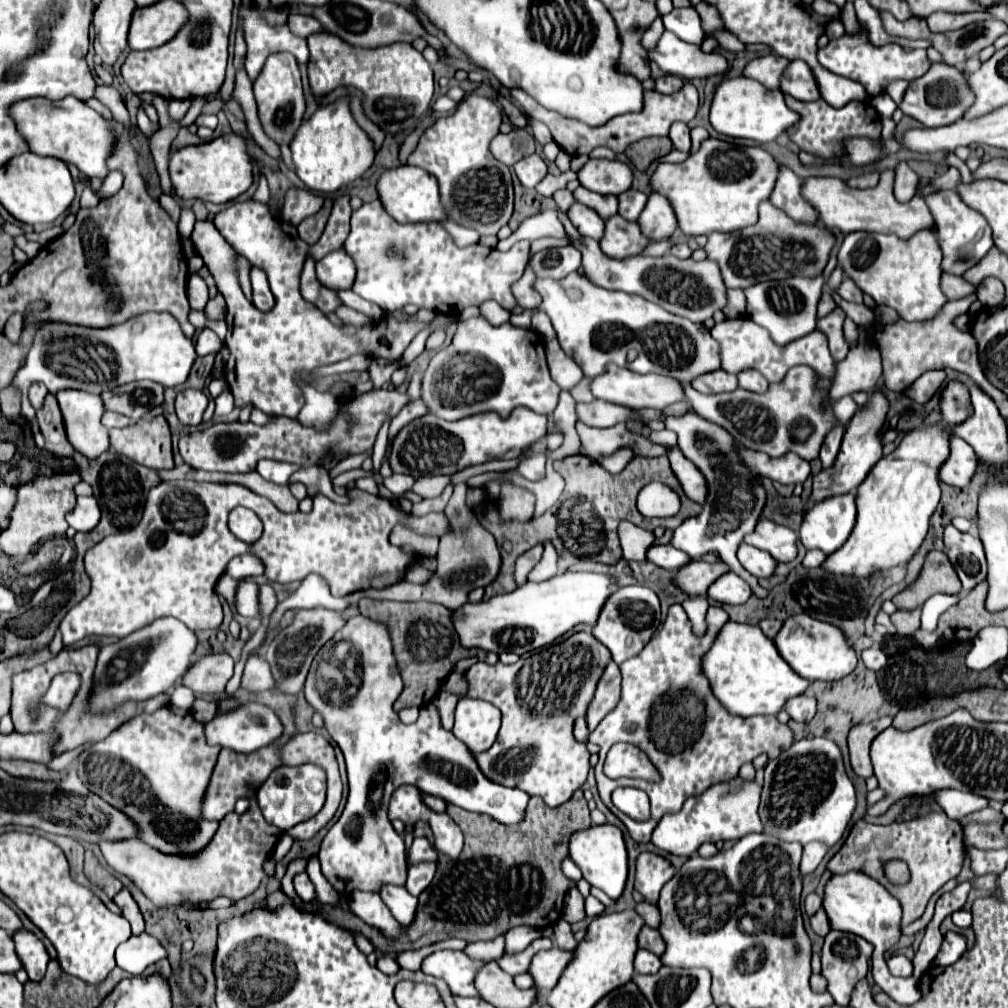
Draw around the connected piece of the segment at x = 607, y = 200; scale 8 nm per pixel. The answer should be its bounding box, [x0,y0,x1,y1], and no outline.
[573,187,619,221]

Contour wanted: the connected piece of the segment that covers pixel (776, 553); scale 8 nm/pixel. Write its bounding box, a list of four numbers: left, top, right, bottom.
[745,519,799,563]

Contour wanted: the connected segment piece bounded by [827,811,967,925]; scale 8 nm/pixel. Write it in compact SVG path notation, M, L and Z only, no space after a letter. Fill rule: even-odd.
M943 811L927 813L923 817L903 821L903 823L891 823L891 825L885 825L885 827L869 823L871 841L869 841L869 845L859 847L855 843L855 837L865 825L867 825L865 821L855 823L855 827L851 829L845 845L829 861L827 869L833 875L843 875L843 873L849 873L849 871L861 871L861 873L877 879L881 885L885 885L885 889L893 897L897 897L901 901L903 925L909 925L909 923L913 923L915 919L919 919L923 915L931 895L939 887L943 887L949 879L955 879L961 873L963 861L967 857L965 843L963 843L963 827L959 825L959 821L951 821ZM895 853L905 853L905 863L907 863L909 873L911 873L911 877L905 885L895 885L885 875L885 863L889 859L895 859Z

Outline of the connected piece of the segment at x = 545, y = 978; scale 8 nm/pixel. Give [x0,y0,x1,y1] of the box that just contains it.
[529,947,573,991]

